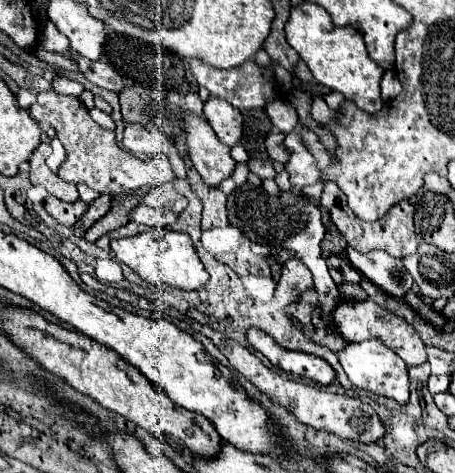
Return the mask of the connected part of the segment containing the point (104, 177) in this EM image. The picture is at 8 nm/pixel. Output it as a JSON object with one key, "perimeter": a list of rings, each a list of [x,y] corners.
{"perimeter":[[[56,91],[38,93],[36,105],[32,105],[30,115],[36,121],[46,121],[56,129],[56,137],[62,141],[68,157],[60,165],[58,175],[68,183],[84,183],[98,193],[128,193],[140,187],[160,187],[172,183],[176,177],[166,155],[156,155],[152,159],[138,159],[128,151],[120,149],[114,139],[114,131],[100,127],[88,113],[88,109],[78,101],[78,97],[62,95]]]}

